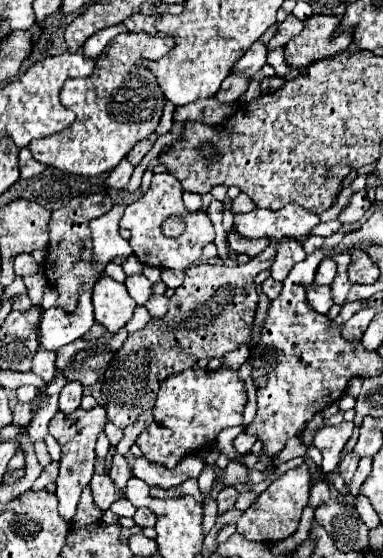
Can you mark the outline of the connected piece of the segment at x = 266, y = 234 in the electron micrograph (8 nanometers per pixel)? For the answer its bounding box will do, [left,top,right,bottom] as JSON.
[234,206,320,240]

